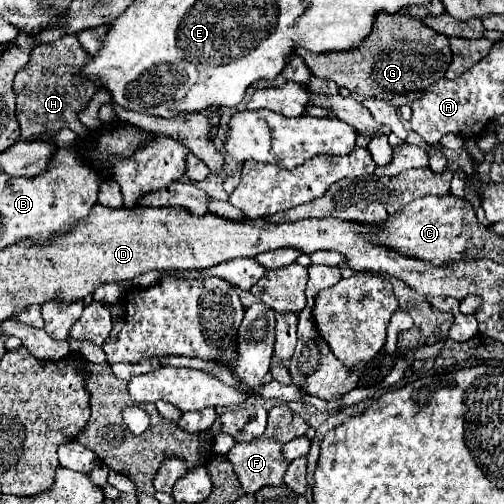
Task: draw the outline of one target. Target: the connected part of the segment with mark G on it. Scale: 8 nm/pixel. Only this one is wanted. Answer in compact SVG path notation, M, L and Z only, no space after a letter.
M386 12L376 14L372 32L362 40L362 46L358 46L358 48L350 48L344 52L328 52L328 54L310 54L310 52L304 52L302 48L296 48L296 54L306 62L306 66L310 68L310 72L314 76L324 78L324 80L334 80L338 86L344 86L350 92L356 92L362 96L374 96L374 98L380 98L386 102L390 102L394 96L404 96L404 94L410 94L416 90L426 90L430 84L444 78L444 74L450 66L450 60L452 60L450 44L444 34L434 32L422 20L406 16L402 12L396 12L392 16Z

